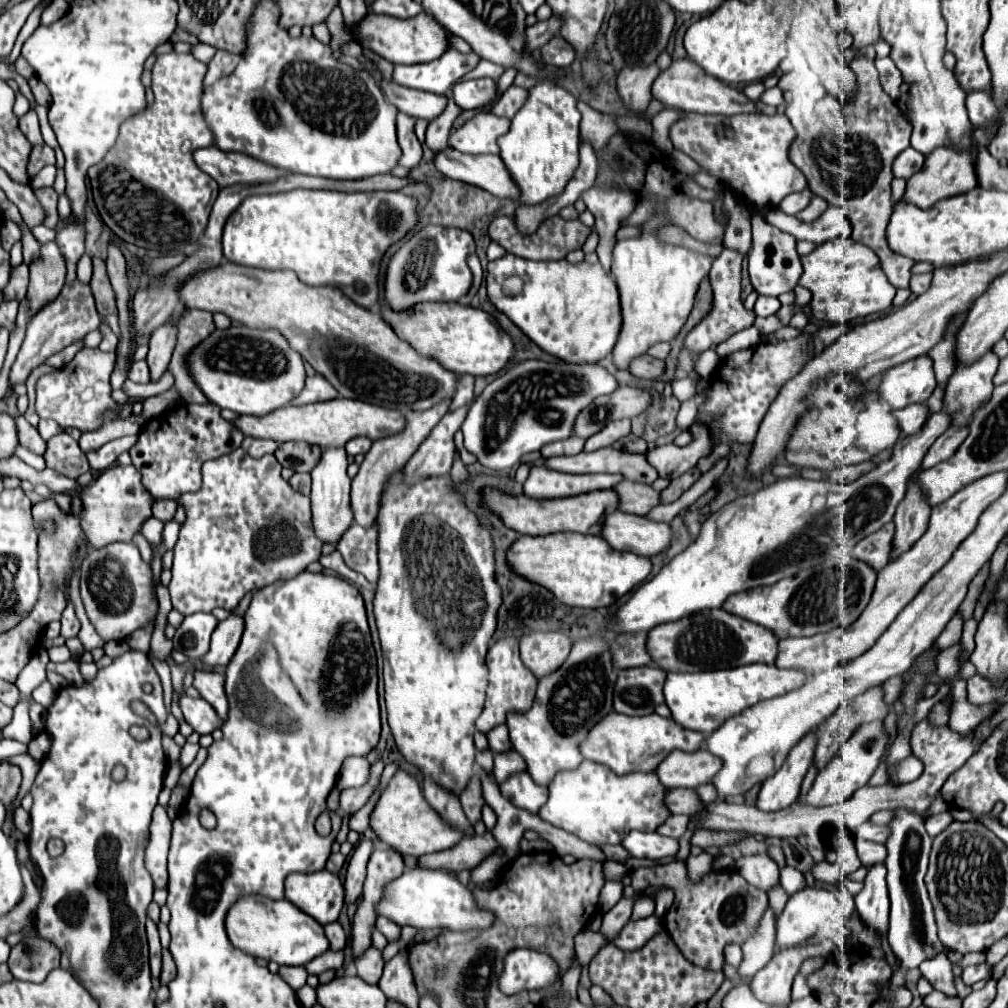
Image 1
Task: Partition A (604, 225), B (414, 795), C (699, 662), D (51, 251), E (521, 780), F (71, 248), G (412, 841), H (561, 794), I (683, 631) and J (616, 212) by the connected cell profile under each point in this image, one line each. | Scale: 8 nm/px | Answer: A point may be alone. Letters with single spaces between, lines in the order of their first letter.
A J
B G
C I
D
E
F
H

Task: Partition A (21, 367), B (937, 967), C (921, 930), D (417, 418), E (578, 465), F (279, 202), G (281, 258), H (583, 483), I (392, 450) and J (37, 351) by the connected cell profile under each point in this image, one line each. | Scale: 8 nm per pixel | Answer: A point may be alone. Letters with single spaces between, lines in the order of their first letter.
A J
B
C
D I
E
F G
H

